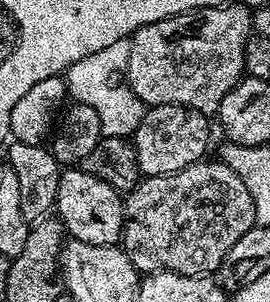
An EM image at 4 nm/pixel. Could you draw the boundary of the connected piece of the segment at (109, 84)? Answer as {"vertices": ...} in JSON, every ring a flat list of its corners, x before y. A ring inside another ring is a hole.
{"vertices":[[130,39,112,42,105,50,97,50,97,54,89,54,81,58,81,62,73,62,65,73,68,97,76,104,93,106,97,110,97,118,101,118,101,130,104,136,130,137,141,122,145,105,137,94,127,85,126,71,129,62]]}

